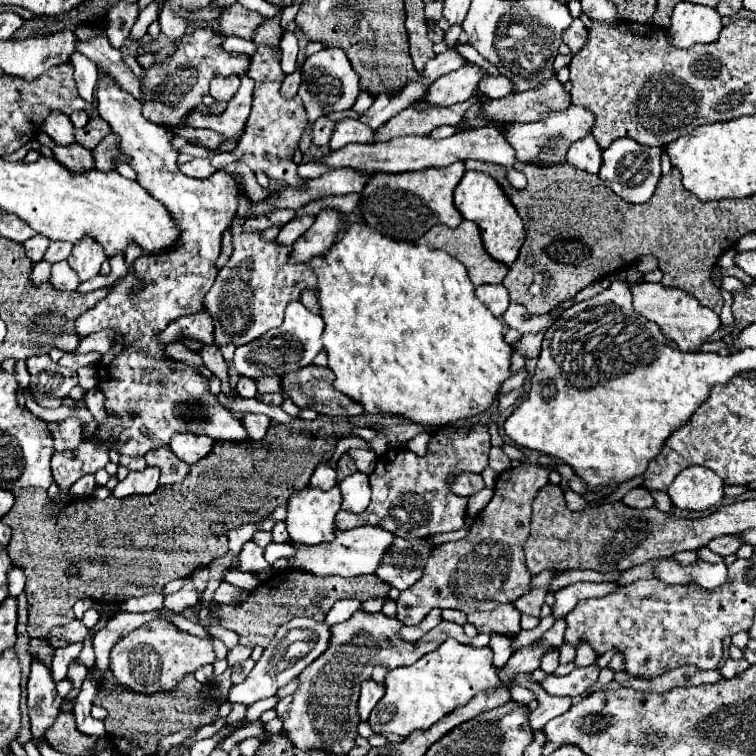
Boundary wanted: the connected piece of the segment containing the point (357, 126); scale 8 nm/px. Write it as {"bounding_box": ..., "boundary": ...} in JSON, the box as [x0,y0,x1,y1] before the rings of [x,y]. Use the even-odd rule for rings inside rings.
{"bounding_box":[329,120,375,150],"boundary":[[[341,120],[335,124],[333,138],[329,142],[331,150],[339,150],[349,142],[361,142],[361,144],[373,144],[375,142],[375,130],[359,120]]]}

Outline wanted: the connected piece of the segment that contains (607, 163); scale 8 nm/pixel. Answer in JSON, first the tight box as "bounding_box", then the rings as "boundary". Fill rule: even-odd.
{"bounding_box":[599,138,661,204],"boundary":[[[629,138],[615,140],[611,148],[603,152],[603,166],[599,170],[599,176],[605,182],[605,186],[609,186],[625,202],[643,204],[653,196],[657,180],[661,176],[661,148],[641,146]]]}

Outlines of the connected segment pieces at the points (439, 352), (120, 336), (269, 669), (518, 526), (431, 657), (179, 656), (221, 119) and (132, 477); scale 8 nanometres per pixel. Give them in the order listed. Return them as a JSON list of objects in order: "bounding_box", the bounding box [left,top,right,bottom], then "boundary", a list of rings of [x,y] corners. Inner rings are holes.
[{"bounding_box":[317,224,511,428],"boundary":[[[351,224],[349,230],[343,234],[341,240],[337,240],[327,256],[325,264],[319,272],[319,290],[317,298],[321,304],[321,316],[325,320],[325,332],[323,332],[323,344],[329,358],[329,368],[335,374],[333,386],[349,396],[353,402],[359,402],[365,410],[365,414],[395,414],[401,416],[417,426],[423,428],[443,428],[451,426],[457,420],[467,420],[471,416],[477,416],[497,400],[503,382],[511,376],[511,346],[503,340],[503,324],[497,320],[485,304],[481,304],[475,296],[475,288],[469,280],[469,274],[465,272],[465,266],[459,260],[453,260],[447,252],[437,252],[425,246],[415,246],[409,242],[395,242],[387,236],[381,236],[379,232],[373,232],[367,224]]]},{"bounding_box":[75,68,245,458],"boundary":[[[99,68],[95,98],[99,116],[109,122],[113,132],[121,138],[121,150],[129,152],[139,184],[171,212],[173,220],[177,220],[183,230],[181,248],[177,248],[177,252],[169,252],[169,256],[139,256],[133,262],[133,270],[113,284],[105,300],[75,320],[75,334],[79,338],[105,328],[115,330],[113,344],[109,352],[101,356],[97,366],[97,388],[105,394],[107,414],[117,416],[119,422],[111,428],[111,436],[105,442],[99,442],[97,438],[91,438],[91,442],[137,458],[157,446],[169,444],[171,436],[177,432],[205,434],[215,442],[245,440],[245,428],[241,428],[241,422],[235,420],[209,388],[203,386],[209,384],[209,380],[197,374],[199,370],[195,366],[173,362],[173,358],[165,354],[167,344],[157,340],[157,334],[177,318],[203,310],[203,298],[219,272],[215,262],[221,252],[221,236],[231,226],[237,210],[233,176],[223,170],[217,170],[205,180],[181,174],[177,168],[179,152],[171,146],[173,132],[147,120],[141,114],[141,102],[121,90],[115,78],[103,68]],[[137,282],[143,282],[139,290],[135,290]],[[141,428],[147,428],[153,438],[143,436]]]},{"bounding_box":[229,618,330,706],"boundary":[[[293,618],[291,622],[283,624],[277,630],[273,642],[265,648],[261,660],[255,664],[255,668],[245,678],[245,682],[231,686],[229,702],[239,702],[243,706],[249,706],[257,700],[275,696],[281,686],[285,686],[289,680],[293,680],[293,676],[301,674],[305,666],[315,662],[326,651],[330,638],[330,626],[325,622],[315,622],[313,618]]]},{"bounding_box":[397,464,549,626],"boundary":[[[521,464],[499,474],[495,494],[483,512],[475,518],[475,524],[467,538],[459,542],[447,542],[427,558],[423,576],[399,596],[397,618],[405,626],[419,624],[433,608],[453,608],[465,614],[477,610],[493,610],[499,604],[513,602],[517,596],[529,592],[529,570],[525,568],[523,544],[529,536],[531,504],[537,492],[549,482],[549,470],[535,464]]]},{"bounding_box":[369,640,499,736],"boundary":[[[445,640],[441,648],[425,654],[413,666],[395,668],[385,678],[385,696],[371,710],[369,724],[379,734],[409,736],[415,730],[427,730],[455,708],[465,706],[479,690],[499,688],[497,670],[491,664],[491,648],[473,648],[457,640]]]},{"bounding_box":[109,620,215,694],"boundary":[[[151,620],[141,628],[133,630],[110,652],[109,669],[119,680],[119,684],[141,694],[155,694],[161,690],[171,690],[185,674],[195,672],[203,664],[213,664],[215,652],[211,640],[201,640],[187,632],[177,630],[167,620]]]},{"bounding_box":[185,74,253,142],"boundary":[[[245,74],[241,78],[239,92],[229,100],[223,114],[203,116],[199,110],[193,110],[185,118],[185,124],[193,126],[193,128],[209,128],[209,130],[217,132],[223,140],[237,142],[245,130],[245,124],[247,124],[247,118],[251,112],[251,96],[253,96],[253,82]]]},{"bounding_box":[113,468,159,498],"boundary":[[[145,468],[141,472],[129,472],[123,482],[113,490],[115,498],[125,498],[133,494],[153,494],[159,488],[159,472],[155,468]]]}]

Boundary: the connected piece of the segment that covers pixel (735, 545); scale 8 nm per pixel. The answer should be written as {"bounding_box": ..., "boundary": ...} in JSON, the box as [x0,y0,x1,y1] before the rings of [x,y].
{"bounding_box":[707,536,743,556],"boundary":[[[721,536],[717,540],[711,540],[707,548],[719,556],[729,556],[729,554],[735,554],[741,546],[743,546],[741,536]]]}

